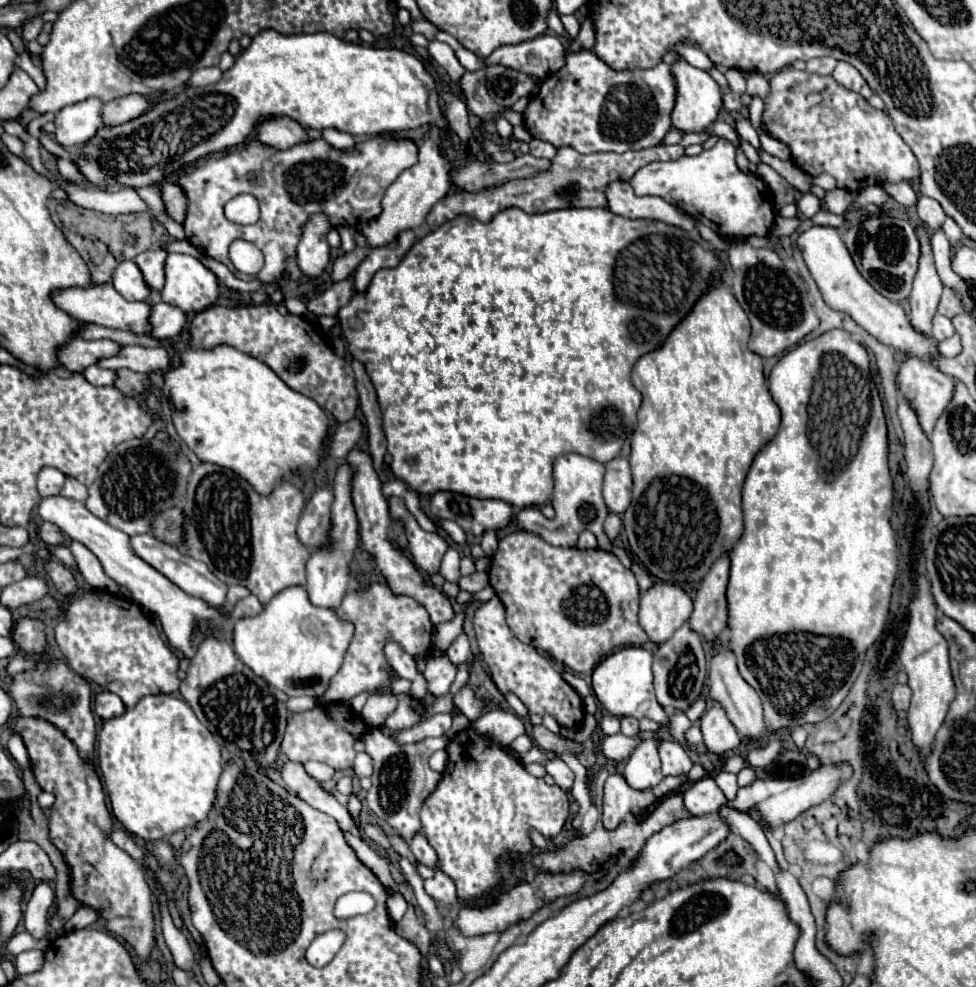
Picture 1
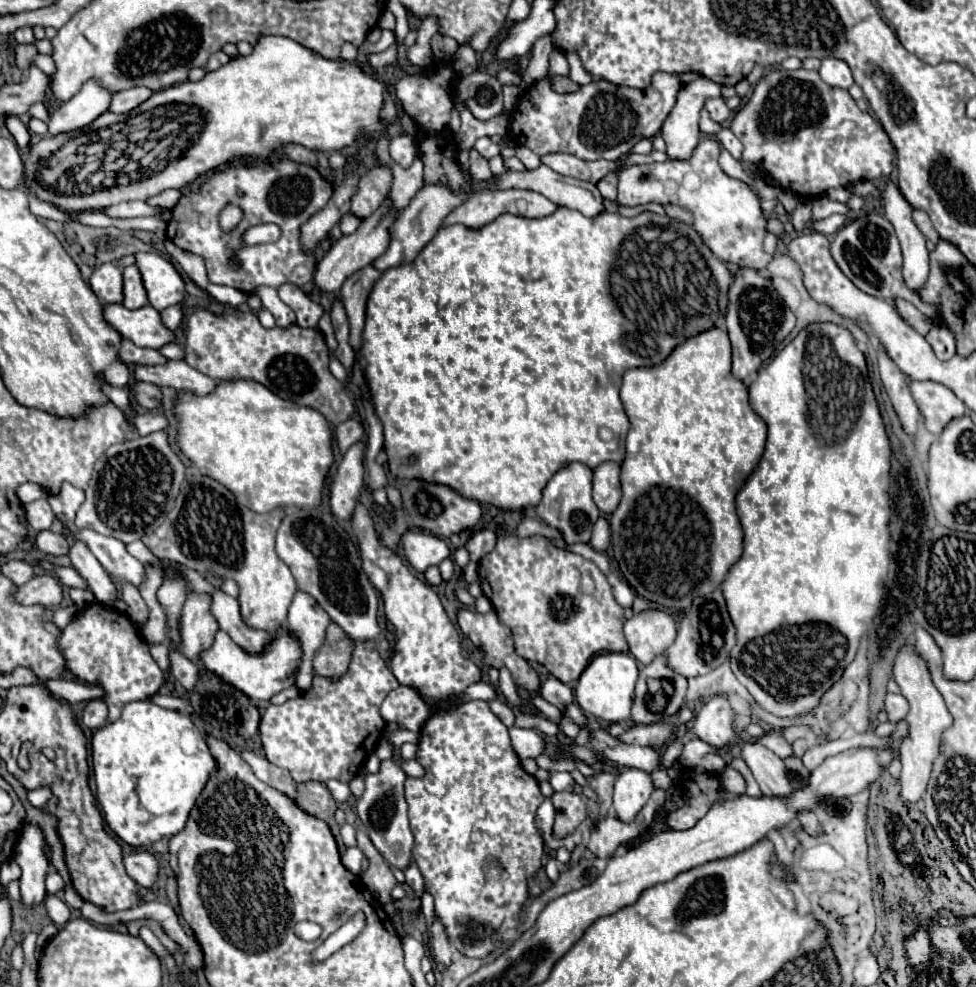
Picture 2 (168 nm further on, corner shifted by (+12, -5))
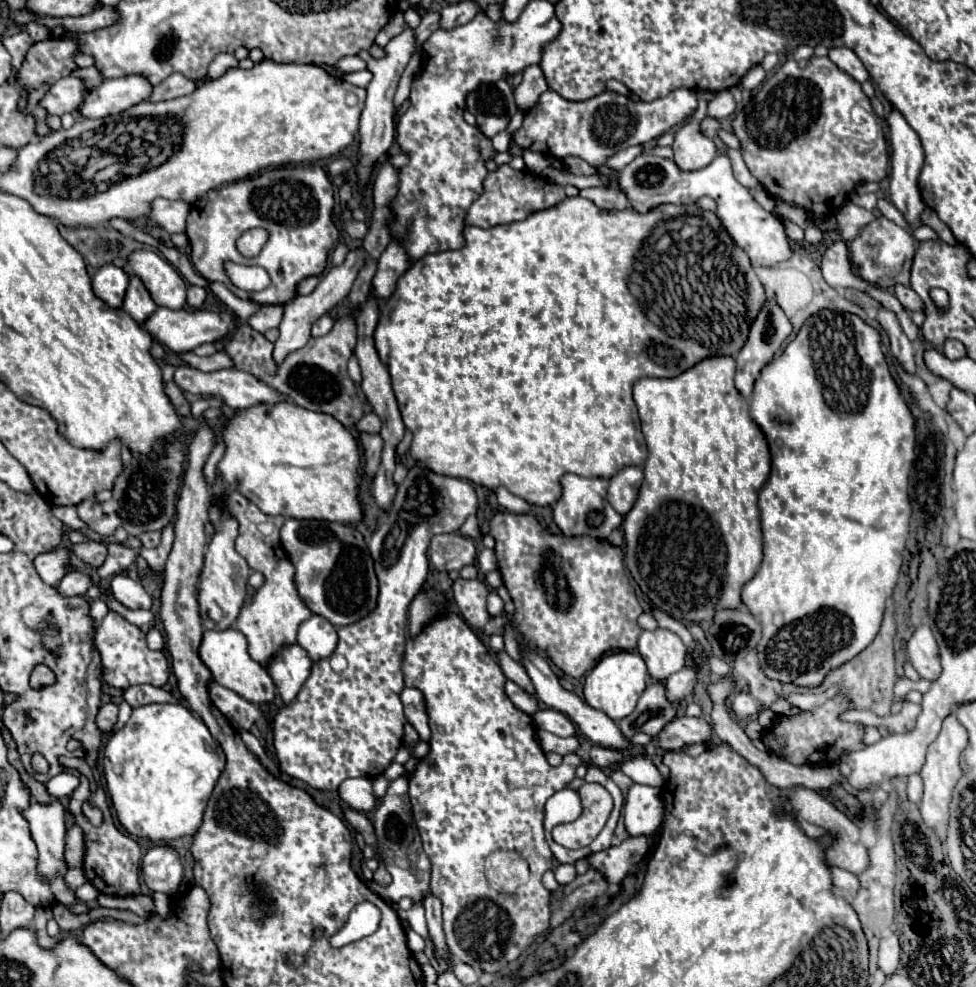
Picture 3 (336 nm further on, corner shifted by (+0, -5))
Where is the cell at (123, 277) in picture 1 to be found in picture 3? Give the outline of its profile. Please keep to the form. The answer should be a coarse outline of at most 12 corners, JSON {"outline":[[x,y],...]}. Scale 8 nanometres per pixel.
{"outline":[[103,265],[93,291],[109,307],[123,305],[129,275]]}

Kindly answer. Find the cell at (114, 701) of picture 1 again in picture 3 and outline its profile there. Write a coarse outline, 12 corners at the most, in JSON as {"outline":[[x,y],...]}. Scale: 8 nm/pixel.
{"outline":[[105,703],[97,715],[97,727],[109,733],[117,721],[117,705]]}

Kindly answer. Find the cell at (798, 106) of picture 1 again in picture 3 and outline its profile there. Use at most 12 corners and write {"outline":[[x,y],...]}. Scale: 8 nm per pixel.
{"outline":[[787,59],[735,115],[749,171],[811,217],[889,171],[833,133],[861,85]]}

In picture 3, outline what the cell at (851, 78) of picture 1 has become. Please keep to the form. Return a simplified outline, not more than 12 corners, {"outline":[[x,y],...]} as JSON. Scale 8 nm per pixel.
{"outline":[[847,47],[831,49],[829,59],[857,83],[869,79],[861,59]]}

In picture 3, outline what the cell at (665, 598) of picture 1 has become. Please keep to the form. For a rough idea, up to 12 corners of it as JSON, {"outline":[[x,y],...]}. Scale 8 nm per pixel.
{"outline":[[673,631],[639,635],[649,675],[667,679],[687,663],[687,647]]}

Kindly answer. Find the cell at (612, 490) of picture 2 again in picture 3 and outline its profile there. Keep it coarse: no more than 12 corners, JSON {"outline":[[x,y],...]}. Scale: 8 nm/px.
{"outline":[[623,467],[609,481],[607,499],[625,515],[637,499],[643,469]]}

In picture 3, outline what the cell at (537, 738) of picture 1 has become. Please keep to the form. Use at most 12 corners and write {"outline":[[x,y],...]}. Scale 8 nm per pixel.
{"outline":[[675,717],[655,739],[665,751],[705,743],[713,735],[701,717]]}

